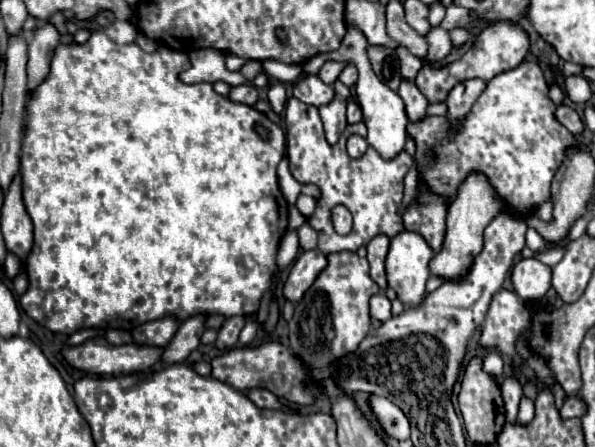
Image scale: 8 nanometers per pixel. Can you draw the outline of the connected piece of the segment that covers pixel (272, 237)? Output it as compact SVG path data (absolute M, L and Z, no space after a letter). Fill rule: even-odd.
M98 29L84 45L60 43L54 51L48 77L34 91L30 91L20 153L20 175L24 205L34 223L34 247L26 263L30 287L20 297L20 305L46 329L72 335L74 331L86 327L132 329L166 315L176 315L180 321L198 313L218 313L224 317L244 315L258 309L260 297L266 291L274 291L272 275L276 273L276 253L288 225L288 203L276 179L276 167L286 149L284 133L264 113L218 95L212 83L182 83L180 73L188 69L188 63L186 53L166 47L156 53L146 53L136 43L118 45L102 29ZM256 125L262 125L268 131L270 137L266 141L256 133Z

